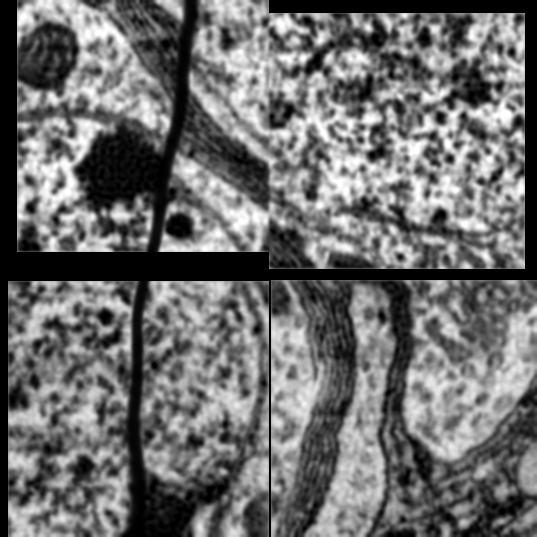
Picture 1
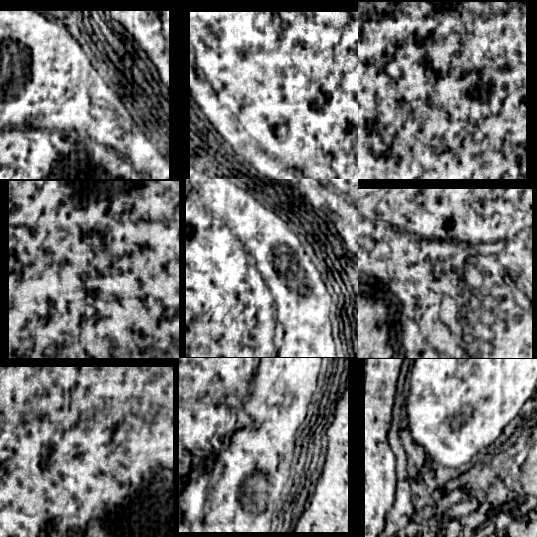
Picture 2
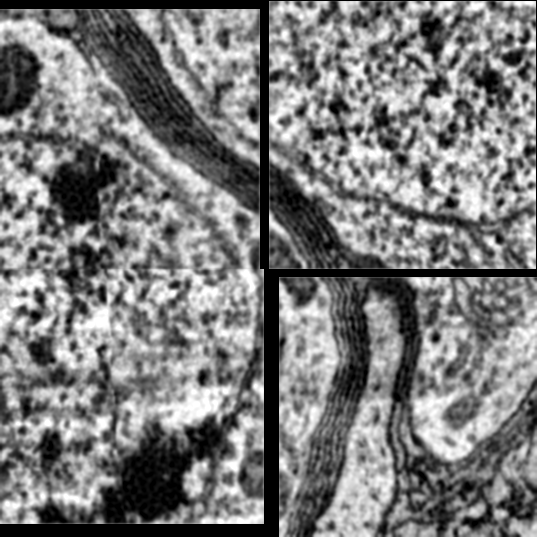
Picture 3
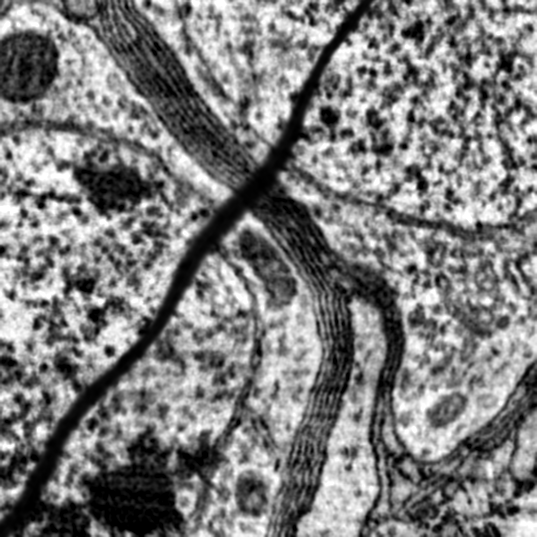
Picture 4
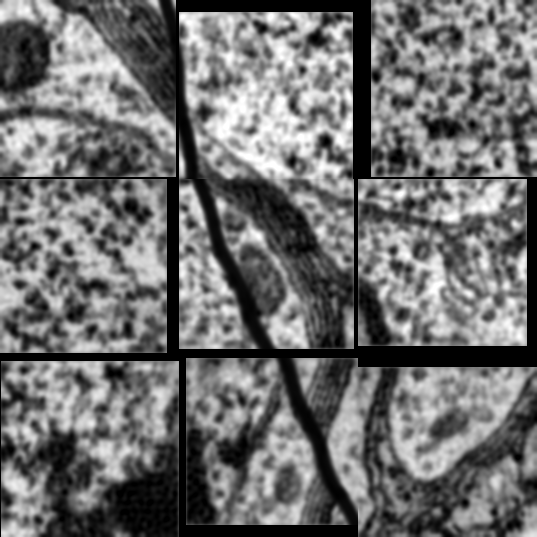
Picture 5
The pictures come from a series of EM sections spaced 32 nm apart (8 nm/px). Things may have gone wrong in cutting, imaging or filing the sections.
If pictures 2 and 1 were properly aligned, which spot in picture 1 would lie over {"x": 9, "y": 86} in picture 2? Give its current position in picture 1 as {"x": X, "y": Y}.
{"x": 51, "y": 70}

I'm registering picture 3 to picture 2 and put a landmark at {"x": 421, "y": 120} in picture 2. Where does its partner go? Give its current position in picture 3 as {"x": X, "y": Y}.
{"x": 429, "y": 108}

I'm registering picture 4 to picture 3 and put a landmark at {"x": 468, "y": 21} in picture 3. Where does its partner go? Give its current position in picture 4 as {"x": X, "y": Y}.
{"x": 458, "y": 24}

